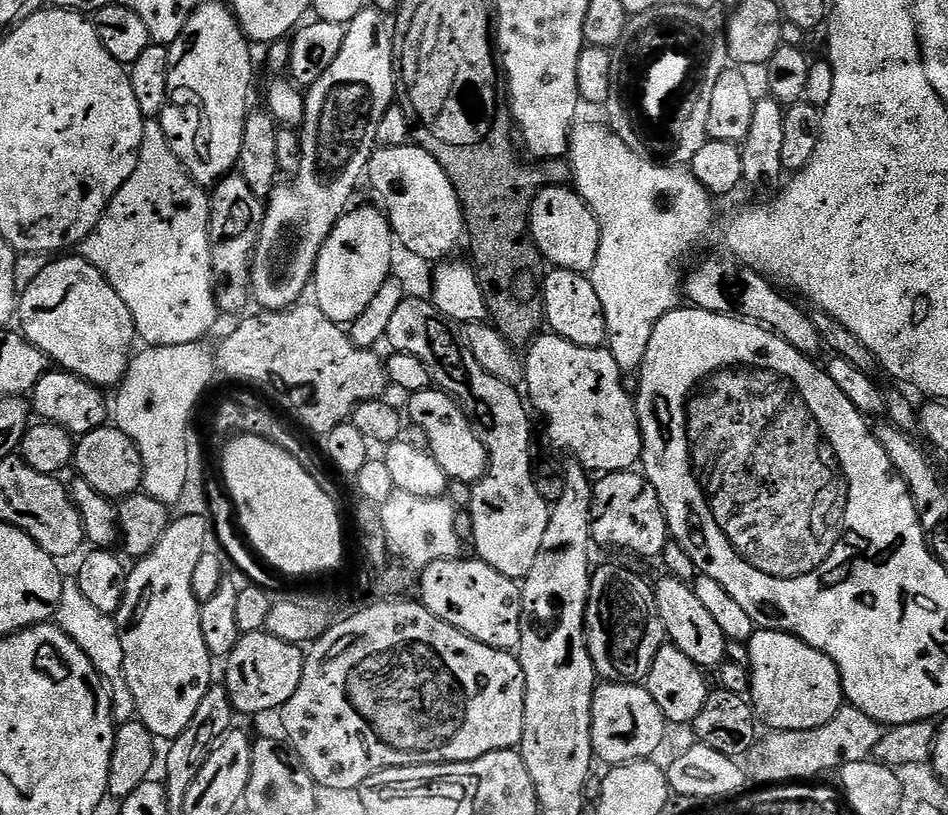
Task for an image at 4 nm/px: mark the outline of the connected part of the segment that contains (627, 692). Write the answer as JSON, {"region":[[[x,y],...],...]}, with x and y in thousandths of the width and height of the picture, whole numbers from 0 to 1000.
{"region":[[[637,837],[624,853],[624,921],[641,940],[670,937],[688,930],[698,910],[701,894],[698,871],[682,843]]]}

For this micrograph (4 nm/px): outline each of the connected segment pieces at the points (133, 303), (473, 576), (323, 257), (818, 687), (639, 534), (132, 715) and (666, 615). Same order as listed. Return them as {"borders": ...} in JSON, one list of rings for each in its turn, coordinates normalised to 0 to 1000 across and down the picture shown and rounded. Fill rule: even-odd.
{"borders":[[[[167,150],[152,155],[152,168],[141,213],[120,238],[110,266],[82,302],[82,313],[99,326],[124,356],[124,366],[133,371],[137,390],[141,390],[145,413],[153,423],[192,425],[214,418],[228,398],[230,379],[224,350],[224,247],[220,237],[199,216],[188,199],[179,174]]],[[[505,685],[489,686],[460,687],[457,692],[446,693],[441,707],[441,728],[443,726],[444,731],[442,735],[447,745],[454,748],[454,753],[458,753],[462,758],[466,758],[466,763],[487,773],[504,789],[528,798],[547,796],[549,764],[553,752],[550,718],[543,712],[525,704],[525,699],[518,697],[512,687]]],[[[400,254],[376,255],[363,261],[335,312],[331,371],[353,398],[367,400],[386,380],[403,348],[415,337],[416,291],[408,264]],[[401,259],[401,260],[400,260]]],[[[803,771],[794,774],[792,785],[788,787],[789,810],[791,823],[793,826],[793,843],[791,845],[791,859],[795,865],[795,872],[803,885],[806,883],[811,890],[809,891],[816,898],[832,898],[833,896],[859,896],[863,891],[871,891],[871,886],[876,886],[876,881],[880,881],[886,874],[887,869],[891,867],[890,843],[886,836],[886,825],[880,817],[880,812],[871,804],[863,798],[859,798],[859,793],[854,793],[850,788],[846,788],[841,780],[834,780],[828,775],[818,775],[811,771]]],[[[669,577],[638,580],[628,590],[624,658],[632,671],[656,672],[684,685],[699,681],[701,670],[707,665],[705,642],[693,602],[686,596],[678,580]]],[[[69,710],[65,719],[65,734],[61,739],[57,763],[75,785],[82,788],[86,802],[99,812],[103,827],[109,832],[118,850],[118,882],[123,890],[137,887],[145,882],[141,852],[137,852],[137,842],[133,842],[131,818],[129,817],[129,788],[127,774],[122,772],[121,760],[115,752],[103,748],[103,744],[95,740],[95,734],[86,729],[83,710]]],[[[701,706],[699,710],[691,713],[690,725],[694,753],[700,764],[704,784],[741,822],[758,821],[759,816],[765,813],[764,799],[770,790],[762,778],[762,773],[757,773],[757,763],[753,763],[753,757],[747,752],[745,744],[736,739],[736,729],[729,715],[713,712],[707,706]]]]}

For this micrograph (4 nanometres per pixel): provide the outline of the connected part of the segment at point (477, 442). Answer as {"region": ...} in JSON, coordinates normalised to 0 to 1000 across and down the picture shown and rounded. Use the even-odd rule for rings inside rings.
{"region":[[[455,475],[434,482],[429,491],[429,514],[431,517],[435,514],[447,529],[447,535],[451,539],[449,548],[462,567],[462,572],[470,577],[474,590],[486,589],[491,596],[497,596],[508,588],[515,578],[515,553],[511,551],[511,544],[504,537],[501,519],[494,514],[481,490],[470,481]]]}

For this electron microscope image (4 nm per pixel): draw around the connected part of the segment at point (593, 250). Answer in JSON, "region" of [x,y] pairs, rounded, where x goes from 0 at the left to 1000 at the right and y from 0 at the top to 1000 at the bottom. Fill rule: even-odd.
{"region":[[[579,228],[566,234],[561,245],[559,288],[570,313],[583,330],[623,335],[631,317],[633,279],[620,249],[602,229]]]}

